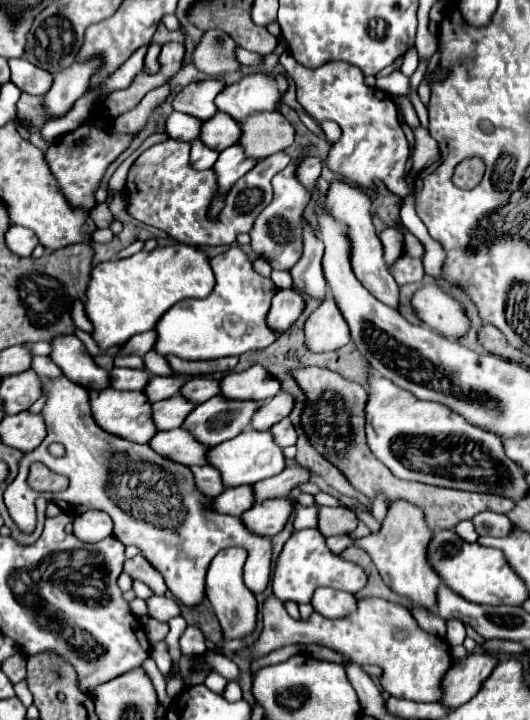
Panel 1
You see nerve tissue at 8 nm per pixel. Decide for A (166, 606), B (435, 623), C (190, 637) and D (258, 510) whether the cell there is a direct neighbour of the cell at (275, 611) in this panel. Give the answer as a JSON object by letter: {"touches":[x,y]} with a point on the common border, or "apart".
{"A":"apart","B":{"touches":[421,627]},"C":"apart","D":"apart"}

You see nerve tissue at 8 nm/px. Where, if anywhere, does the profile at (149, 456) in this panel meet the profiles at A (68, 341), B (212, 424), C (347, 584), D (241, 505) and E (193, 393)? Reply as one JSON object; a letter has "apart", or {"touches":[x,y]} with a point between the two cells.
{"A":{"touches":[73,381]},"B":"apart","C":{"touches":[270,578]},"D":{"touches":[219,511]},"E":"apart"}

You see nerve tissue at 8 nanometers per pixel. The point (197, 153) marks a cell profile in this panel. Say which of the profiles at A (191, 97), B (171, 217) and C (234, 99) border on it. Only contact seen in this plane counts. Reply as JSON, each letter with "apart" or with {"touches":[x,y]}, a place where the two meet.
{"A":"apart","B":{"touches":[191,165]},"C":"apart"}

